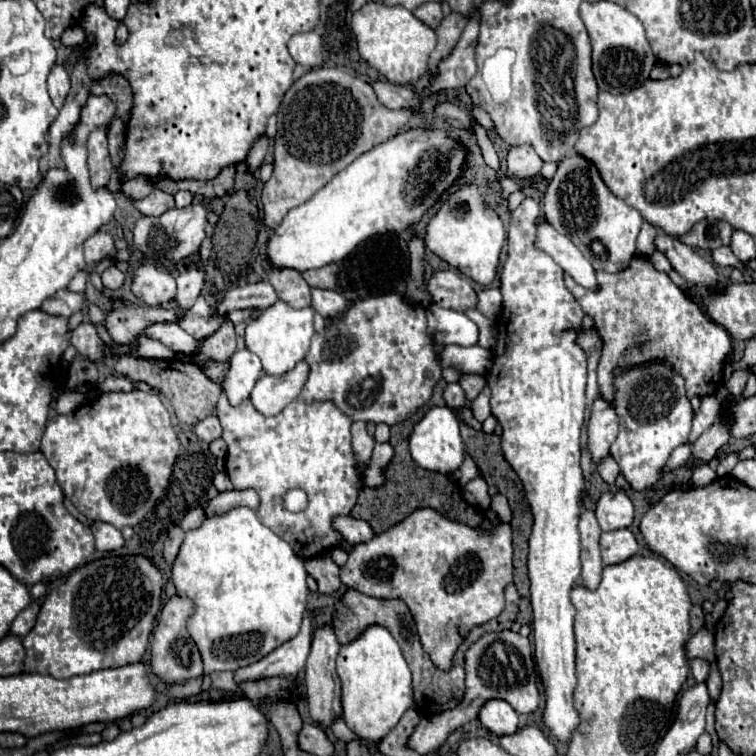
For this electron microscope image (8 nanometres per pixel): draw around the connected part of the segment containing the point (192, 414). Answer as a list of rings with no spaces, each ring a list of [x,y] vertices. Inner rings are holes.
[[[119,357],[115,369],[133,379],[133,381],[145,381],[151,387],[159,389],[173,405],[175,415],[179,421],[195,425],[197,421],[205,419],[211,409],[215,407],[219,395],[221,395],[221,385],[211,381],[195,363],[183,363],[179,359],[161,359],[161,361],[151,361],[151,359],[135,359],[135,357]]]

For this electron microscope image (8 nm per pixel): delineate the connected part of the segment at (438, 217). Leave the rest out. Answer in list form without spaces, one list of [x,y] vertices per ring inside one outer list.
[[[465,183],[459,191],[443,201],[441,209],[429,219],[425,227],[425,245],[437,257],[471,277],[479,285],[491,285],[499,265],[499,253],[505,243],[505,227],[499,215],[485,203],[475,183]]]

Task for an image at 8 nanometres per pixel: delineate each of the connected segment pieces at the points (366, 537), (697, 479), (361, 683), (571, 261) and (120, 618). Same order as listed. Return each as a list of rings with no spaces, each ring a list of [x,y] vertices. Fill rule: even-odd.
[[[337,517],[333,521],[333,527],[337,531],[341,531],[345,541],[349,541],[351,545],[359,545],[359,543],[371,541],[375,537],[375,531],[367,521],[353,519],[353,517]]]
[[[703,463],[701,467],[697,467],[695,471],[693,471],[693,477],[691,477],[691,485],[695,483],[695,485],[707,485],[707,483],[711,483],[711,481],[715,481],[717,479],[717,473],[707,465],[707,463]]]
[[[373,625],[359,639],[343,645],[337,657],[337,675],[343,683],[343,721],[361,739],[381,741],[399,723],[401,715],[415,705],[411,671],[385,627]]]
[[[549,223],[537,225],[537,247],[553,257],[561,269],[571,275],[579,285],[585,289],[597,291],[597,273],[589,265],[589,261],[583,257],[583,253],[573,245],[573,241],[567,235],[557,233]]]
[[[109,555],[75,569],[63,583],[51,589],[39,611],[33,633],[27,633],[23,637],[23,645],[27,651],[25,673],[41,673],[55,679],[67,679],[91,673],[95,669],[123,667],[127,663],[141,661],[149,645],[155,615],[161,609],[161,593],[161,569],[143,555]]]

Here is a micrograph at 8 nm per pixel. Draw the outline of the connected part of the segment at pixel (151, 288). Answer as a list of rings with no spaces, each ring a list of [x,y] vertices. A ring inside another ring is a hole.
[[[139,265],[131,275],[131,293],[149,307],[175,299],[175,277],[155,265]]]

